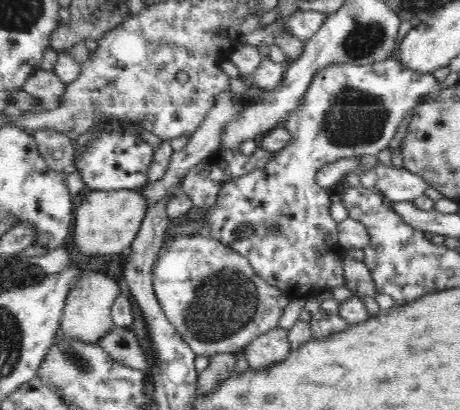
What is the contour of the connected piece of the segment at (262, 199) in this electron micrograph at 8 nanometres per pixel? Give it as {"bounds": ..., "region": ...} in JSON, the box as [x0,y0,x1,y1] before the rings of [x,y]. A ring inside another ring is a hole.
{"bounds":[196,57,443,300],"region":[[[390,57],[386,61],[378,61],[378,63],[370,63],[370,65],[354,65],[354,64],[334,64],[326,66],[320,72],[318,72],[314,79],[310,82],[306,93],[302,96],[300,106],[291,112],[286,121],[282,121],[281,126],[286,128],[286,132],[290,132],[290,138],[292,141],[288,145],[284,145],[282,151],[272,152],[272,159],[262,167],[262,169],[252,169],[250,173],[242,175],[242,177],[236,177],[232,181],[226,181],[222,187],[220,187],[220,193],[218,193],[218,199],[212,207],[204,209],[206,213],[200,220],[200,229],[196,231],[204,237],[210,237],[212,239],[220,241],[223,245],[230,246],[233,251],[240,253],[242,256],[248,258],[250,265],[254,268],[254,271],[262,278],[264,281],[276,288],[282,290],[282,292],[288,294],[288,298],[294,300],[297,298],[310,298],[311,296],[317,295],[318,293],[331,290],[333,287],[340,287],[340,285],[345,286],[345,277],[342,267],[341,257],[344,254],[344,249],[338,243],[339,233],[337,228],[337,223],[334,222],[332,216],[330,216],[330,204],[335,200],[333,191],[320,187],[316,181],[316,175],[320,168],[324,167],[326,164],[334,163],[335,161],[344,158],[353,158],[354,156],[362,155],[375,155],[382,149],[386,149],[390,145],[390,141],[394,137],[398,127],[400,127],[400,122],[406,119],[407,113],[414,109],[420,102],[432,101],[434,99],[439,99],[442,96],[442,91],[440,84],[443,81],[436,80],[434,74],[432,73],[418,73],[417,71],[412,71],[401,64],[395,57]],[[244,225],[249,225],[253,227],[254,232],[251,237],[236,238],[236,231]]]}

